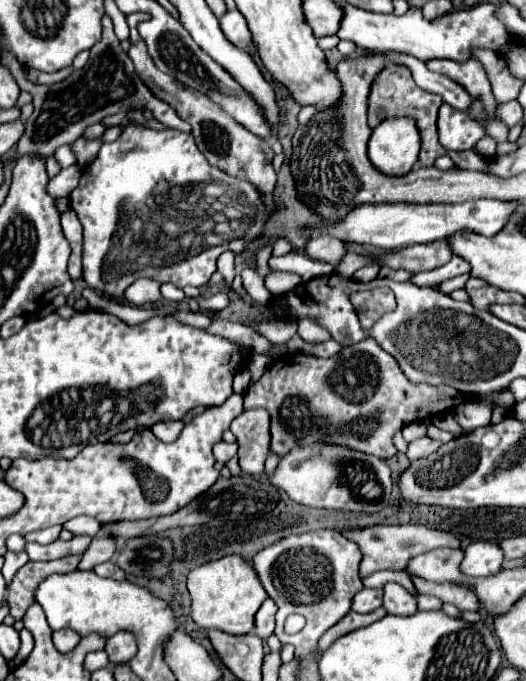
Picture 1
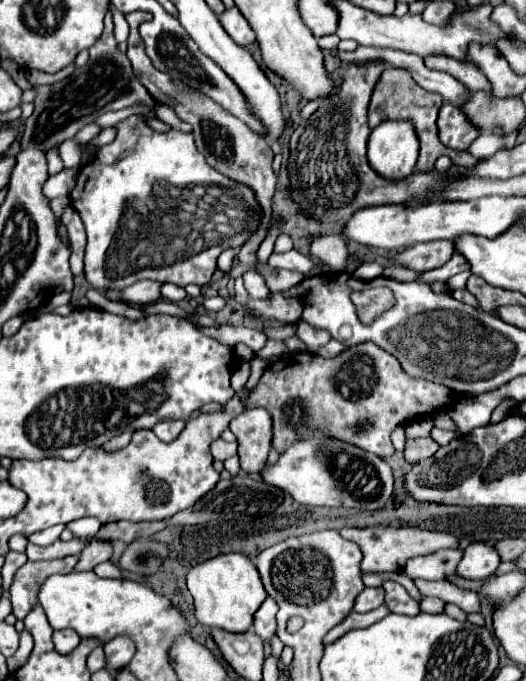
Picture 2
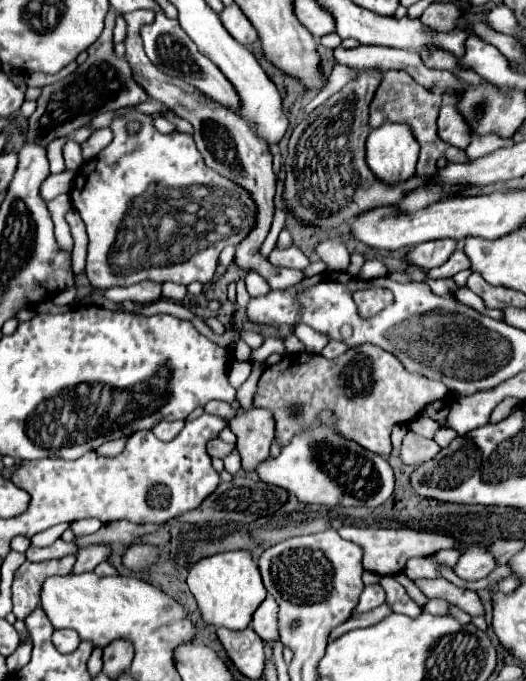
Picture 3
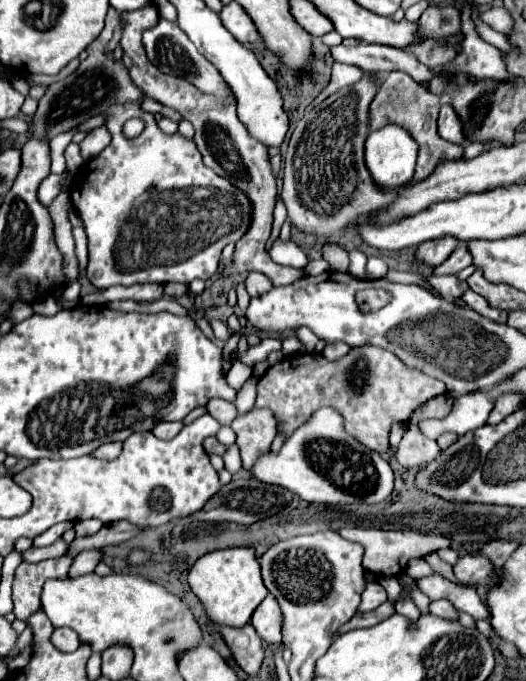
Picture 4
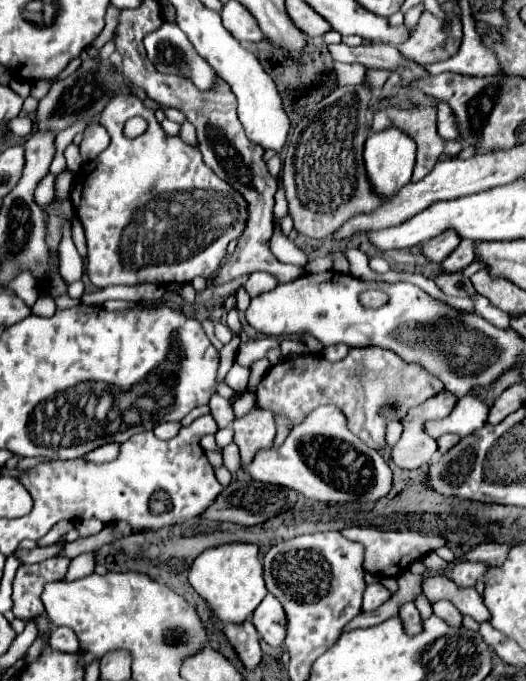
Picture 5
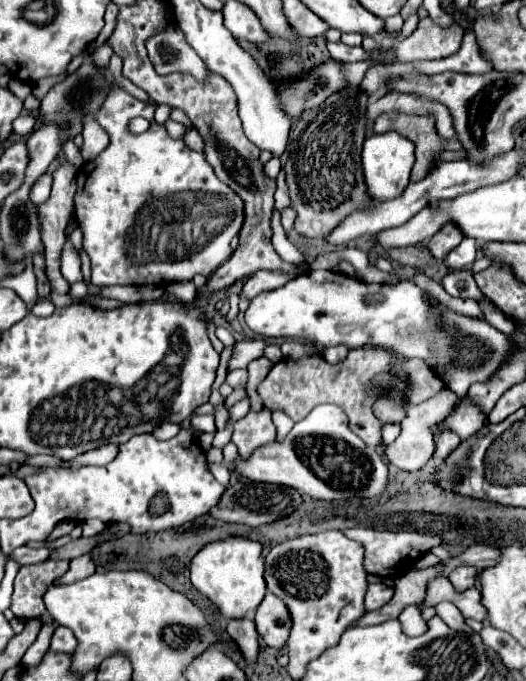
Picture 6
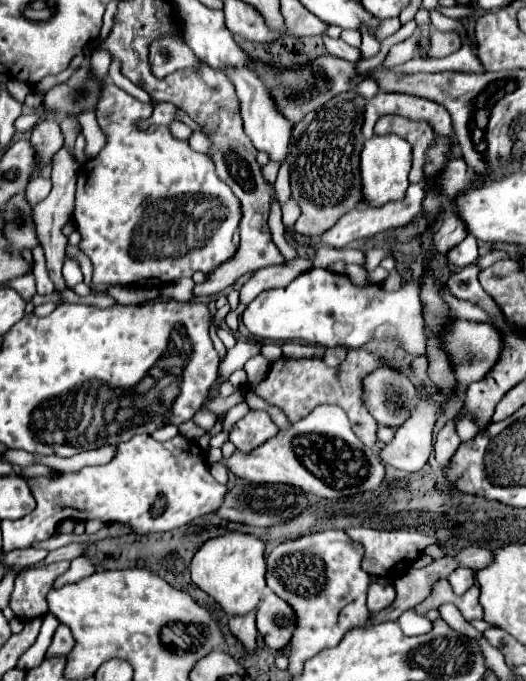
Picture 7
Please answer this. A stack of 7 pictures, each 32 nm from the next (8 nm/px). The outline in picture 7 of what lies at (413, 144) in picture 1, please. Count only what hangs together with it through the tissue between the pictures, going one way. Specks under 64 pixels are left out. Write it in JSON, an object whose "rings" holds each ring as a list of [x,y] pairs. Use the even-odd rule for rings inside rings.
{"rings":[[[374,136],[366,140],[360,154],[360,176],[362,176],[362,202],[360,206],[378,208],[386,202],[402,200],[408,188],[408,172],[412,166],[412,146],[404,138],[396,136]]]}

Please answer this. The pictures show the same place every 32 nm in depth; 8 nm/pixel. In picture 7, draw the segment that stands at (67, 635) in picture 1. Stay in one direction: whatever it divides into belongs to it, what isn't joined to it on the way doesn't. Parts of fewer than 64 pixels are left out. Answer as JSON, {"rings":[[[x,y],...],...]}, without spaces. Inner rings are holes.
{"rings":[[[60,624],[54,632],[54,638],[52,638],[52,644],[48,646],[46,650],[46,658],[54,658],[54,656],[68,656],[68,652],[72,650],[72,632],[66,624]]]}

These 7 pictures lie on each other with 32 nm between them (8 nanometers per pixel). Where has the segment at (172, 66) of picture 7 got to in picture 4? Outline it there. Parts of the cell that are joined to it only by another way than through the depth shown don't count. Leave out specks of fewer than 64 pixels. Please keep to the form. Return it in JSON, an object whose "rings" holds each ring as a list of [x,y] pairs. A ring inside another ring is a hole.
{"rings":[[[160,18],[158,26],[144,32],[144,48],[146,48],[148,60],[152,64],[156,64],[156,68],[160,68],[160,72],[164,72],[164,74],[170,72],[174,76],[182,76],[188,82],[192,82],[200,92],[206,92],[206,94],[214,94],[214,96],[230,94],[228,84],[220,78],[216,68],[212,68],[212,64],[208,64],[208,60],[204,60],[196,52],[196,46],[188,40],[188,36],[180,30],[180,26],[176,22],[168,22],[168,20]]]}

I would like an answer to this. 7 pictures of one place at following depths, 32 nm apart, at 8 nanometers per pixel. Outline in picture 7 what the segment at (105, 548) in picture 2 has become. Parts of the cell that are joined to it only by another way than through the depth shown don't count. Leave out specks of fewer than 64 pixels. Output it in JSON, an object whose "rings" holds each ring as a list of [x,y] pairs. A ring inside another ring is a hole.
{"rings":[[[78,556],[76,560],[72,560],[70,564],[70,570],[66,574],[62,574],[56,582],[54,582],[54,588],[62,588],[64,584],[70,584],[70,582],[78,582],[86,576],[90,576],[94,572],[94,566],[92,562],[86,558],[86,556]]]}

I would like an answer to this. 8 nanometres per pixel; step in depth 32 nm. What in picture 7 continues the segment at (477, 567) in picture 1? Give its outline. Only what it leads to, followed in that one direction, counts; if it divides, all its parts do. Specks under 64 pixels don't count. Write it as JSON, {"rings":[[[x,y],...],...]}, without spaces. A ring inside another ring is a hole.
{"rings":[[[456,568],[448,576],[448,582],[450,582],[452,590],[460,596],[460,594],[464,594],[474,584],[474,570],[470,570],[470,568]]]}

